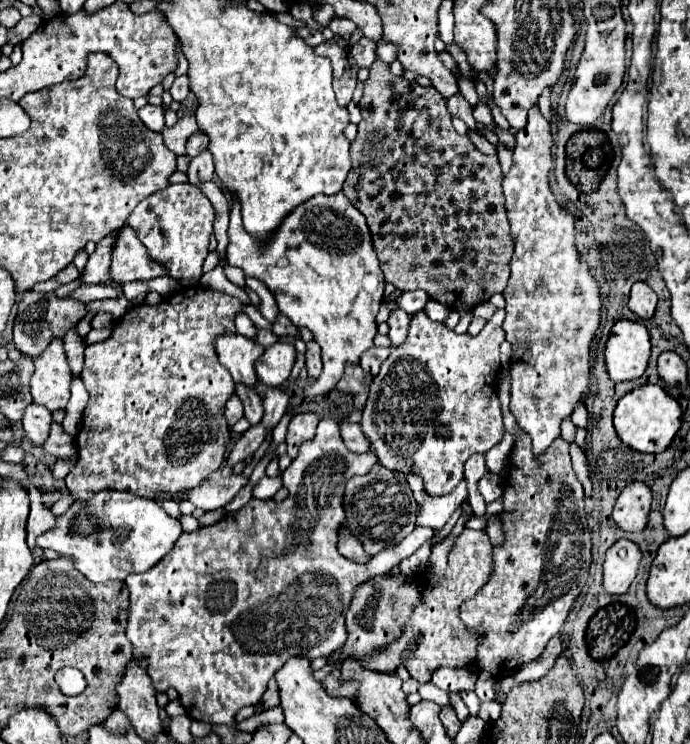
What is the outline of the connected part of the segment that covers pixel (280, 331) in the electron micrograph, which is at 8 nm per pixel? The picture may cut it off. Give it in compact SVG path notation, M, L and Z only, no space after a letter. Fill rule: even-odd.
M278 312L272 332L274 332L276 336L296 336L296 334L298 334L298 328L296 328L296 326L294 326L294 324L284 316L284 314Z

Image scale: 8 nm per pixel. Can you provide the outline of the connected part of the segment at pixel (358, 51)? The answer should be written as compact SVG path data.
M362 37L360 42L356 42L350 50L350 54L354 56L358 68L370 68L372 62L376 60L376 44L366 37Z

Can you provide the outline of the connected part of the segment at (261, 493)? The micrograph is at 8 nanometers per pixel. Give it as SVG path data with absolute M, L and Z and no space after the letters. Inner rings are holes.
M264 476L264 478L260 478L260 480L256 482L256 486L254 486L254 490L252 490L252 496L258 498L258 500L268 500L268 498L272 498L280 488L282 488L282 478L280 478L280 476L276 476L276 478Z

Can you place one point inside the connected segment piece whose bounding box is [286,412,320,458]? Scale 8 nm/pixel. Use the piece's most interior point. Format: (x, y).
(302, 426)

